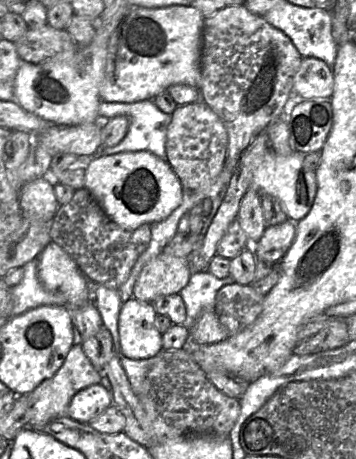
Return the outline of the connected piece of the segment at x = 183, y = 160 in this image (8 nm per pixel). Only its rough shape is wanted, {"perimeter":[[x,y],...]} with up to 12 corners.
{"perimeter":[[204,102],[177,106],[166,160],[182,187],[210,188],[227,130]]}

